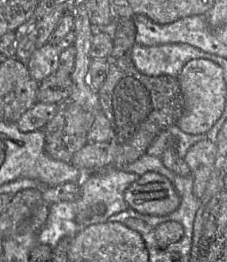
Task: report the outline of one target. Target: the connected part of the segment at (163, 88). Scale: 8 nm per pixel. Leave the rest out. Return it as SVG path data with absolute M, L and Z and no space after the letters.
M117 18L113 26L113 48L106 58L108 71L97 90L101 110L105 113L113 129L110 141L115 147L111 166L123 168L143 154L158 134L176 125L185 110L185 99L177 77L170 75L149 76L141 73L132 60L136 26L131 18Z

